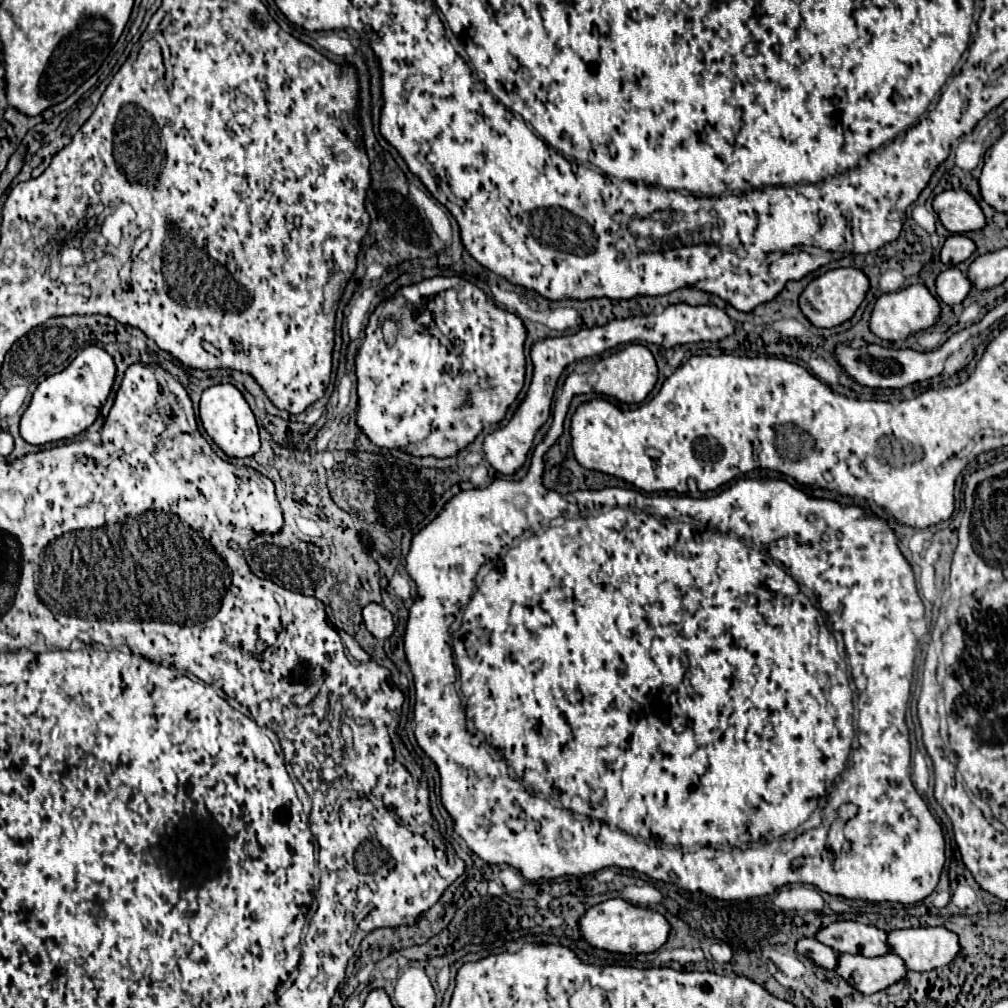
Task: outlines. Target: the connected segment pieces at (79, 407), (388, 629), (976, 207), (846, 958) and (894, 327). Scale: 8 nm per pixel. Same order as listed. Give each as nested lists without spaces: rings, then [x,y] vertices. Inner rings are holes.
[[[100,346],[84,348],[66,370],[48,376],[44,382],[40,382],[40,386],[32,396],[32,402],[28,404],[20,420],[20,436],[28,444],[36,446],[78,436],[80,432],[84,432],[88,426],[94,424],[102,404],[106,402],[112,390],[114,378],[116,378],[114,358]]]
[[[368,604],[362,610],[362,616],[364,616],[364,624],[366,624],[368,632],[372,632],[376,638],[386,640],[386,638],[392,636],[392,632],[394,632],[394,620],[392,620],[392,614],[384,606],[380,606],[380,604]]]
[[[946,190],[934,198],[934,210],[946,230],[954,234],[982,230],[986,216],[974,196],[966,190]]]
[[[842,954],[838,958],[836,972],[862,994],[874,994],[888,988],[890,984],[896,984],[898,980],[904,980],[908,968],[902,964],[902,958],[894,954],[876,958]]]
[[[912,284],[898,292],[882,294],[876,300],[876,306],[874,306],[874,312],[870,318],[870,330],[882,340],[898,342],[898,340],[906,340],[906,338],[914,336],[916,332],[936,326],[940,322],[940,316],[942,316],[942,310],[940,310],[938,298],[934,294],[930,294],[930,290],[924,284]]]

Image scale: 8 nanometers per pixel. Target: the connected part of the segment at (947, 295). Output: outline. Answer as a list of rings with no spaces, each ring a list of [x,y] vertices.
[[[948,268],[936,278],[936,296],[944,304],[960,304],[972,290],[972,282],[960,268]]]

